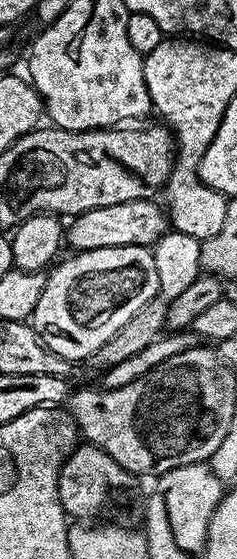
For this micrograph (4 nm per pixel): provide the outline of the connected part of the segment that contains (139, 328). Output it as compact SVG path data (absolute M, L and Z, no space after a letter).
M171 229L156 242L152 248L155 259L155 271L159 276L157 293L143 307L128 320L114 337L114 344L121 345L119 351L121 357L130 357L143 351L147 344L156 341L164 332L168 324L171 303L183 295L191 284L198 280L202 274L201 267L201 241L194 236L183 235L181 232Z

